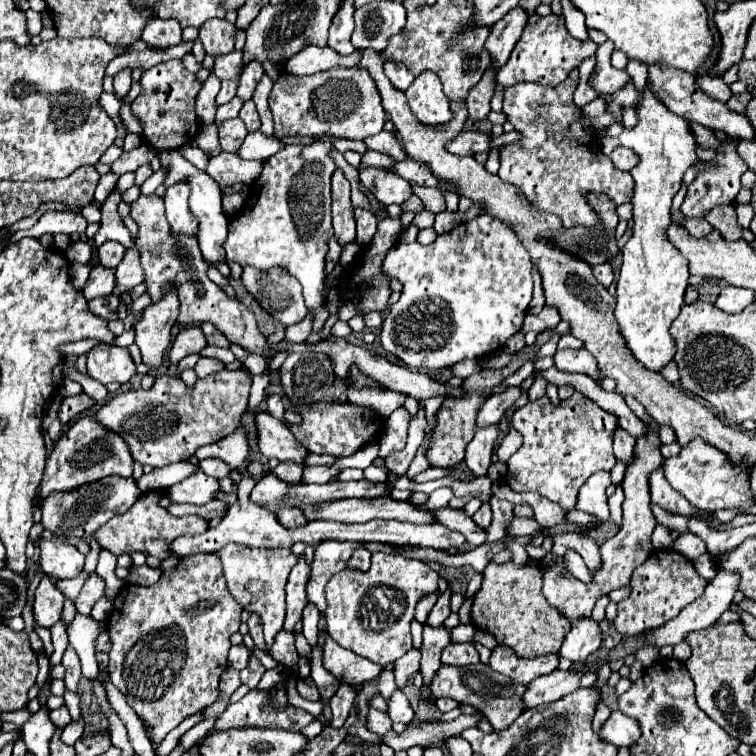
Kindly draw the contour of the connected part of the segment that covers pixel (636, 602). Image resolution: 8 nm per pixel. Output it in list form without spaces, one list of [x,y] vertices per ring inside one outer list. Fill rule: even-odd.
[[[654,552],[644,564],[640,564],[630,580],[630,596],[618,602],[618,614],[614,618],[614,626],[622,636],[642,634],[642,630],[650,630],[654,626],[662,626],[670,618],[678,616],[680,610],[700,598],[706,588],[706,580],[698,576],[692,562],[682,558],[678,552]]]

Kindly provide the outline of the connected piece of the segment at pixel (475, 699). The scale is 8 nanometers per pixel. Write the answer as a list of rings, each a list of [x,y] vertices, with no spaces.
[[[470,664],[470,666],[442,666],[430,684],[434,698],[448,696],[454,698],[458,704],[470,704],[476,710],[484,712],[486,720],[492,724],[494,730],[506,730],[524,710],[522,694],[526,692],[528,684],[518,684],[504,674],[494,672],[490,666],[484,664]]]

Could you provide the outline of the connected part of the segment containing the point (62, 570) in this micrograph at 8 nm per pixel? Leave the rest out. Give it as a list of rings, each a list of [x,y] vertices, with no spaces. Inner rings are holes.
[[[62,540],[40,542],[40,566],[44,574],[56,578],[76,578],[84,568],[84,554]]]

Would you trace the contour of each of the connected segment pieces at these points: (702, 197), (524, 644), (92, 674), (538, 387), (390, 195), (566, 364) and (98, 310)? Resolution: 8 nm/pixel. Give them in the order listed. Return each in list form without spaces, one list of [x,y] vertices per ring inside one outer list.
[[[730,140],[722,146],[718,146],[718,154],[708,162],[708,168],[696,176],[696,180],[688,186],[688,194],[684,198],[684,204],[682,204],[682,214],[686,218],[702,218],[706,210],[718,206],[718,204],[732,204],[738,190],[740,190],[740,176],[744,174],[744,170],[748,168],[746,162],[738,156],[736,152],[736,146],[738,146],[738,140]]]
[[[490,562],[484,570],[482,588],[474,596],[472,604],[472,624],[496,638],[500,646],[508,646],[514,650],[518,658],[536,658],[542,654],[550,654],[554,650],[560,650],[564,636],[570,632],[570,622],[564,614],[560,614],[554,606],[550,606],[542,594],[542,576],[544,576],[544,564],[524,564],[518,566],[514,562],[508,564],[494,564]]]
[[[76,614],[74,622],[68,626],[70,646],[74,646],[74,650],[80,656],[82,674],[86,678],[90,678],[92,682],[98,682],[98,664],[96,664],[96,656],[94,656],[94,642],[102,630],[106,630],[106,622],[98,622],[90,616],[80,616],[80,614]]]
[[[536,376],[534,378],[534,384],[532,384],[532,388],[530,388],[530,392],[528,392],[528,398],[534,402],[536,398],[542,398],[544,394],[546,394],[546,378],[542,378],[542,376]]]
[[[364,168],[360,170],[360,182],[372,192],[372,196],[384,204],[402,204],[412,196],[410,182],[396,176],[394,172],[382,168]]]
[[[558,350],[554,354],[554,364],[558,370],[580,372],[580,374],[590,376],[596,382],[600,382],[604,378],[598,370],[594,356],[588,350]]]
[[[108,294],[104,298],[92,298],[88,302],[88,308],[92,314],[100,316],[100,318],[106,318],[106,320],[114,320],[118,316],[118,302],[120,298],[114,296],[114,294]]]

